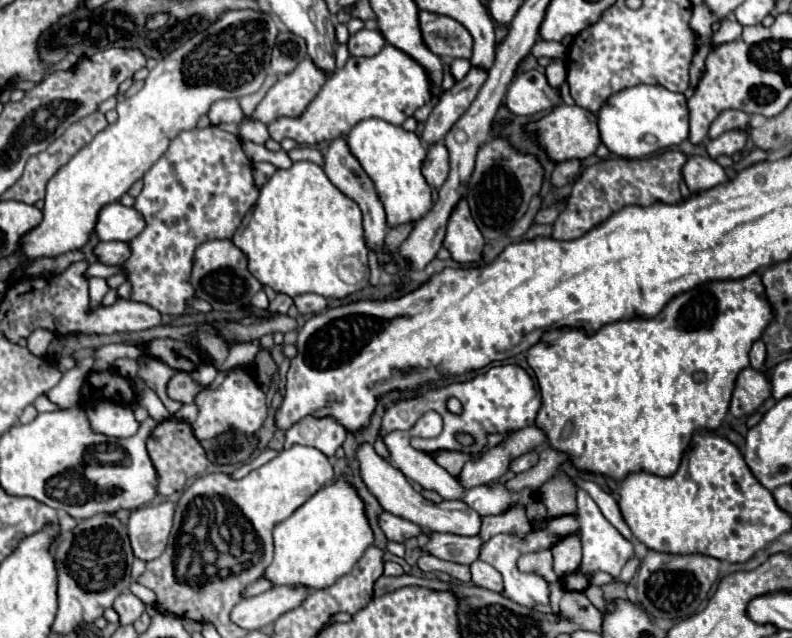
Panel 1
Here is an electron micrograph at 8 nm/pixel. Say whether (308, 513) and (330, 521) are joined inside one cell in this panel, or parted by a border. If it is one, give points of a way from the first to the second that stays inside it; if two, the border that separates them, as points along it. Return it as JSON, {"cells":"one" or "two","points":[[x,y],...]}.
{"cells":"one","points":[[319,517]]}

